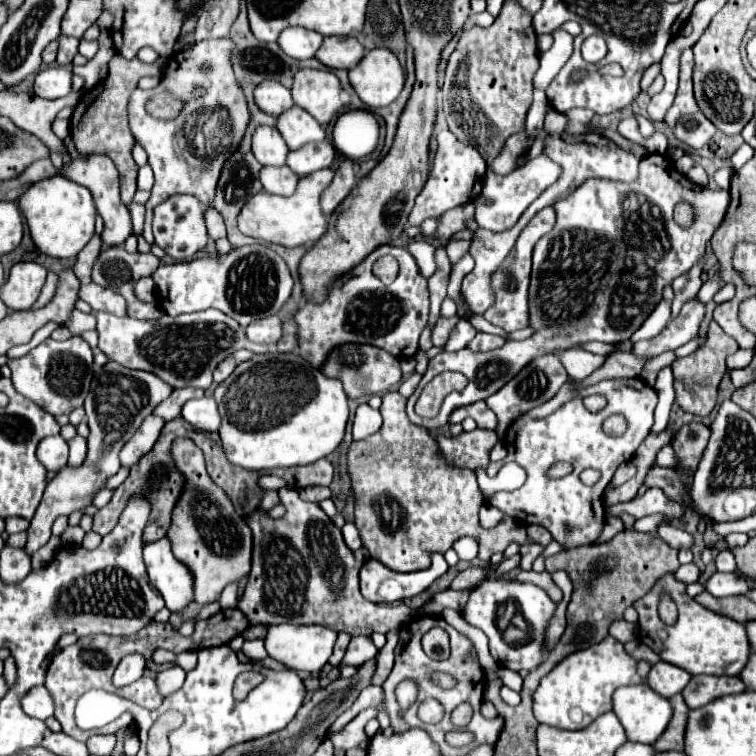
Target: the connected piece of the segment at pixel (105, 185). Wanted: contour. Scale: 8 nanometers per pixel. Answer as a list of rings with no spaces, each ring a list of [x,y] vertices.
[[[91,154],[91,156],[87,156],[87,160],[73,160],[67,168],[61,170],[61,174],[67,178],[73,178],[77,184],[83,184],[91,192],[97,212],[101,214],[101,218],[105,222],[101,240],[107,246],[123,246],[125,240],[133,234],[133,226],[131,226],[129,208],[119,200],[119,174],[117,174],[117,168],[111,162],[111,158],[101,156],[101,154]]]

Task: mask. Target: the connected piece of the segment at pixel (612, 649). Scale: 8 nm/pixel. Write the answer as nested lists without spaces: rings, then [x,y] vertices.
[[[607,636],[603,642],[585,650],[577,650],[563,658],[533,692],[533,714],[537,722],[563,728],[581,730],[589,726],[597,716],[611,710],[611,696],[619,686],[645,682],[637,674],[637,662],[623,650],[623,644]]]

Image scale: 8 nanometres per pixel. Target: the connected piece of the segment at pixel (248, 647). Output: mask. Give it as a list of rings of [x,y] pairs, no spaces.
[[[249,640],[241,646],[241,652],[251,658],[251,660],[263,660],[267,658],[267,652],[265,652],[265,646],[263,646],[263,640]]]

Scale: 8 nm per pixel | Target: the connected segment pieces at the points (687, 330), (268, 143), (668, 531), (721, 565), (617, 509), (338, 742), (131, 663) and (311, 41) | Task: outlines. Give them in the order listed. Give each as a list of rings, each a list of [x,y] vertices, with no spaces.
[[[691,300],[691,302],[683,304],[679,316],[675,320],[671,320],[659,336],[655,336],[651,340],[635,342],[635,346],[631,346],[631,354],[641,356],[641,358],[653,358],[653,356],[659,356],[661,352],[683,346],[699,332],[703,314],[705,314],[705,306],[701,302]]]
[[[257,126],[251,140],[251,152],[263,166],[283,166],[289,148],[279,130],[273,126]]]
[[[667,522],[659,524],[659,526],[657,526],[657,534],[659,534],[671,548],[677,548],[677,550],[679,550],[679,548],[691,548],[691,546],[693,546],[693,536],[687,534],[685,530],[673,526],[673,524],[667,524]]]
[[[729,550],[719,552],[717,558],[715,558],[715,564],[717,564],[717,570],[719,570],[719,572],[735,572],[735,570],[737,570],[735,558],[733,558],[733,554],[731,554]]]
[[[649,488],[643,496],[633,498],[631,502],[623,504],[623,506],[609,506],[607,516],[619,516],[623,512],[633,514],[635,518],[643,518],[643,516],[651,516],[651,514],[665,514],[665,518],[671,522],[675,518],[681,518],[685,514],[685,506],[671,500],[669,496],[665,496],[665,492],[661,488]]]
[[[373,708],[363,710],[361,714],[357,714],[357,718],[353,718],[341,732],[331,734],[333,746],[335,746],[335,748],[343,748],[343,750],[357,748],[357,746],[361,744],[361,740],[363,740],[363,728],[365,728],[365,724],[367,724],[371,718],[377,718],[377,714],[373,714]]]
[[[129,654],[127,658],[123,658],[123,662],[119,662],[115,674],[113,674],[113,686],[115,688],[123,688],[133,684],[135,680],[139,680],[143,676],[145,670],[145,660],[141,654]]]
[[[285,28],[277,40],[283,52],[295,60],[313,58],[321,42],[323,42],[323,36],[319,32],[305,30],[305,28]]]

